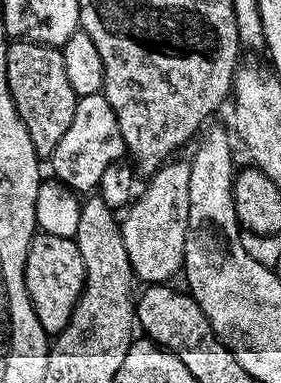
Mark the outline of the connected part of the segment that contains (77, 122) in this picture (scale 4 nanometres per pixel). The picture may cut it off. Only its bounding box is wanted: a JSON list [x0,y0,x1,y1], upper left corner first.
[48,93,126,195]

